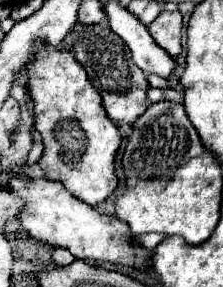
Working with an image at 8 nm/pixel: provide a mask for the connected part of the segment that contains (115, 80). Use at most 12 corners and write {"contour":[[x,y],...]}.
{"contour":[[75,25],[73,53],[115,125],[147,111],[149,81],[109,25]]}

